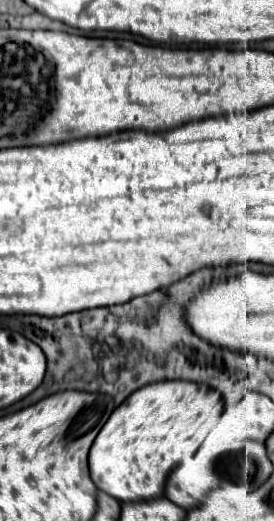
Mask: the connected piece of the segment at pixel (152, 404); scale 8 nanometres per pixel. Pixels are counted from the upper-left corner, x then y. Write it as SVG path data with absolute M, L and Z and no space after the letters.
M164 380L136 390L112 412L90 448L88 468L92 482L120 502L162 496L170 470L186 454L200 448L206 434L218 424L222 410L220 392L208 384Z

